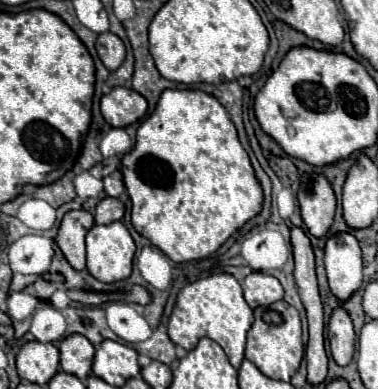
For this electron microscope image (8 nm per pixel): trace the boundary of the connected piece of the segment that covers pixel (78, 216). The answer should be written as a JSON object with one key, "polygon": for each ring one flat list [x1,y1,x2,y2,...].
{"polygon":[[71,210,63,216,55,242,75,270,85,270,85,236,95,224,87,210]]}

